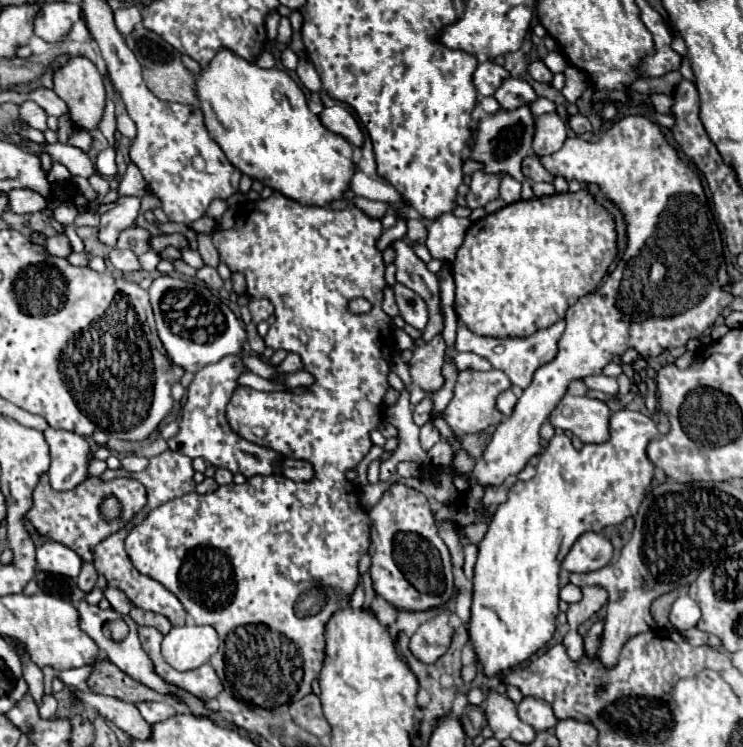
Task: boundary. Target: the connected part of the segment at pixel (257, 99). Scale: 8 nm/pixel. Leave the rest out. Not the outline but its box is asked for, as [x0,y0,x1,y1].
[195,48,355,206]

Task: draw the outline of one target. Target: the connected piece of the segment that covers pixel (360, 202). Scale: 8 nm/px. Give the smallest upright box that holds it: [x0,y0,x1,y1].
[353,198,389,218]

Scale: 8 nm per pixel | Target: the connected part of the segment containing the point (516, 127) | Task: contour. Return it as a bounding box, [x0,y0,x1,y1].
[469,104,535,182]

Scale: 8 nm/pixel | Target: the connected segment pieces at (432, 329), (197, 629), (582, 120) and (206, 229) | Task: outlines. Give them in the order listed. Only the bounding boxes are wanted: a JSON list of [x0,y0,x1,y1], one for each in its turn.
[[391,240,443,338],[161,626,219,670],[569,114,591,136],[191,216,217,234]]

